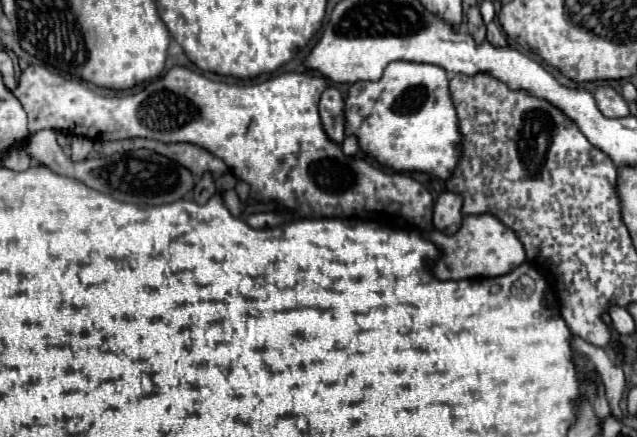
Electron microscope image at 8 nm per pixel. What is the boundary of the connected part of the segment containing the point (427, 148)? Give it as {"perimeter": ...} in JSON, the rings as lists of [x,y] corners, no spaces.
{"perimeter":[[[397,60],[385,68],[385,74],[377,82],[355,82],[349,88],[349,98],[345,100],[347,134],[359,138],[361,150],[373,156],[379,164],[389,166],[399,172],[427,172],[441,180],[447,180],[461,156],[461,130],[455,106],[449,94],[447,72],[433,64],[417,64]]]}

